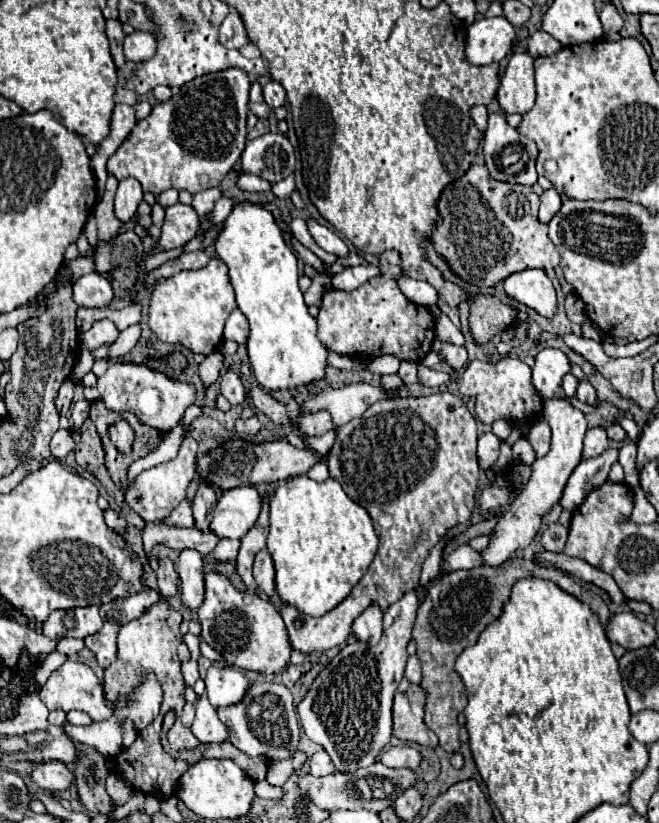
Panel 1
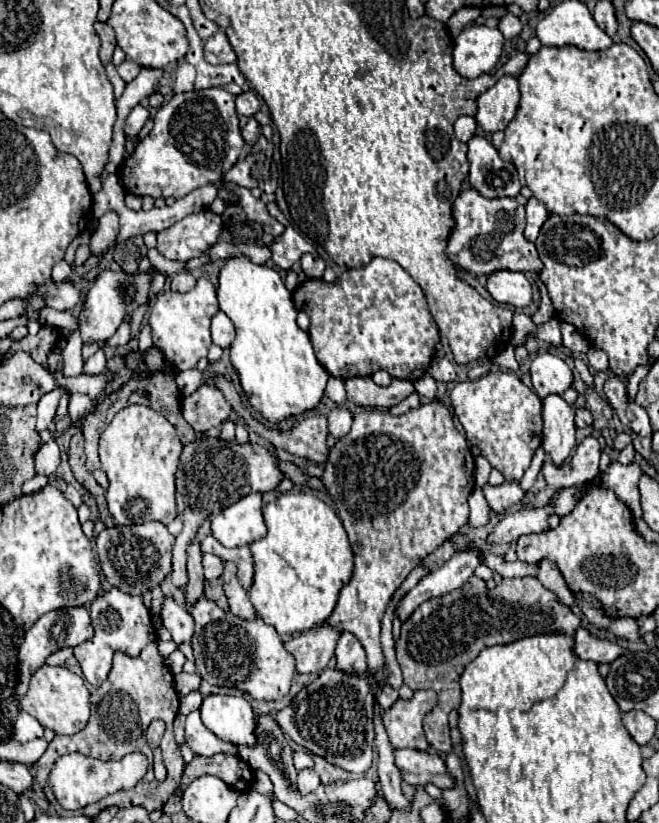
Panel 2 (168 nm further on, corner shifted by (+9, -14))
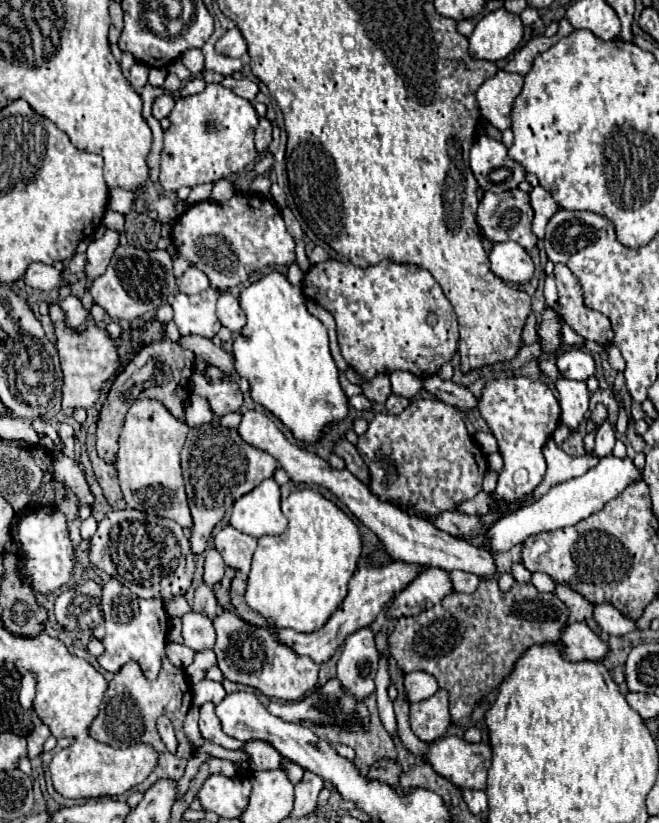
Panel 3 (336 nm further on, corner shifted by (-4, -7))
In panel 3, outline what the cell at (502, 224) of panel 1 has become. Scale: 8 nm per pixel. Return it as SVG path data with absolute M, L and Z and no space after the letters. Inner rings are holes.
M520 188L502 192L502 194L494 194L494 192L484 192L484 198L478 206L478 214L476 214L476 222L482 230L482 234L492 242L518 242L524 250L532 250L538 242L538 238L532 234L530 226L532 226L532 218L534 218L534 210L530 206L530 196L526 192L522 192Z

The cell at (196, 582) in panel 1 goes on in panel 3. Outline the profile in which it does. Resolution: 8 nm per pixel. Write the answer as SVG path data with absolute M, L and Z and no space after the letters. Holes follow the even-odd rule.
M216 420L194 426L188 432L188 440L182 448L182 472L186 480L190 512L194 518L190 536L190 548L194 554L204 552L214 526L224 518L226 510L232 508L238 498L254 490L262 480L272 478L276 468L278 460L274 456L244 442L236 430L218 426Z

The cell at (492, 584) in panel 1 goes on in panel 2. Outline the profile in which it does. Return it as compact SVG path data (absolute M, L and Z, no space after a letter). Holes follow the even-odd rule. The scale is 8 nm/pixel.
M473 575L457 591L421 603L401 625L401 635L395 643L403 683L411 689L433 689L439 697L437 707L425 717L425 735L427 743L443 755L451 751L447 715L461 703L459 675L467 663L471 663L485 647L507 645L523 637L539 633L563 633L571 637L581 623L579 617L575 617L569 607L561 605L535 577L503 579L493 591L483 591L477 583L477 577Z

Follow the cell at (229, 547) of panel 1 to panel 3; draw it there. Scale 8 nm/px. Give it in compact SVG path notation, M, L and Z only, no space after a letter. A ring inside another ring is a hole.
M210 550L206 554L206 562L204 562L204 582L210 586L220 582L224 576L224 568L226 568L226 564L224 564L222 554L218 550Z

